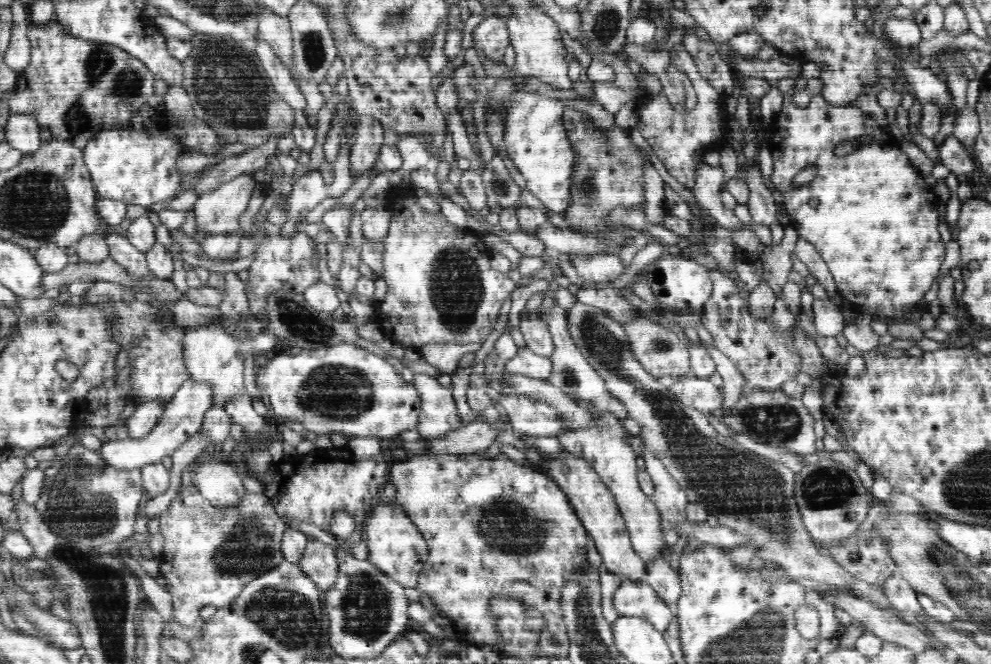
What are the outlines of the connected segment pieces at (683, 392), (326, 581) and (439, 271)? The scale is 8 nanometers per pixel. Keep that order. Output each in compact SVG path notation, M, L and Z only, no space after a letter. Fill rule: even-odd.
M692 374L680 377L670 386L673 395L686 405L706 416L718 413L723 406L723 391L708 380L708 377L698 377Z
M317 539L310 541L304 549L298 565L322 591L329 589L336 582L338 559L335 548L322 541Z
M394 188L388 202L394 216L390 222L390 236L383 240L384 274L381 276L386 281L387 292L384 300L376 305L376 319L385 338L420 351L428 344L482 344L494 330L504 300L514 292L514 281L507 273L492 269L491 250L482 236L454 226L440 212L432 215L414 208L408 190Z

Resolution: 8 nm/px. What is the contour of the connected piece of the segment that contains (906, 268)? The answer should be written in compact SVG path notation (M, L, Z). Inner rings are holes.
M789 93L783 94L783 105L780 112L776 115L773 126L770 129L770 138L768 144L770 145L770 151L772 151L772 159L774 161L774 172L772 172L772 180L776 191L782 194L783 208L788 216L790 216L790 222L792 226L798 231L800 237L804 238L808 242L811 242L819 252L820 257L824 260L824 263L830 269L834 282L837 286L837 291L841 299L852 302L854 306L857 306L861 310L861 314L867 317L874 317L877 314L885 318L886 320L903 319L905 321L914 321L923 312L923 308L926 307L927 301L932 295L935 285L937 283L938 272L942 267L945 255L946 244L942 241L942 236L938 232L938 208L939 200L934 192L934 188L928 186L920 174L912 164L910 159L906 157L906 154L900 150L900 146L894 146L892 138L888 136L880 136L878 132L878 124L876 120L872 120L868 114L858 108L857 106L844 106L830 104L821 94L812 95L809 103L805 108L800 108L796 105L794 95ZM862 137L871 137L872 141L869 141L865 145L859 146L852 154L839 158L835 155L834 151L838 144L843 140L859 140ZM813 166L816 168L816 176L810 184L799 188L793 188L794 177L802 170Z

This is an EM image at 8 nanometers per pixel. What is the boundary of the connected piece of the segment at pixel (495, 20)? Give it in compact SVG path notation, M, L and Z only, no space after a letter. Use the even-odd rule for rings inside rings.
M496 14L485 18L475 28L473 39L474 48L480 48L480 52L492 62L502 64L504 49L510 44L506 19Z

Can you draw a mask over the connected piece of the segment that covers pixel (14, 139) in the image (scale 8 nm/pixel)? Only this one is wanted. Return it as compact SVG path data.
M12 113L5 127L5 140L18 153L34 153L43 144L40 130L40 125L34 121L34 115Z

